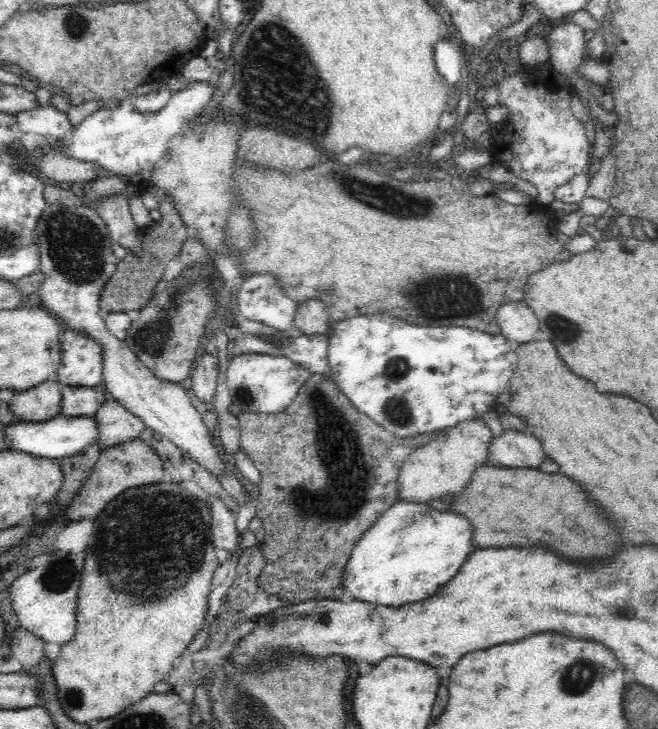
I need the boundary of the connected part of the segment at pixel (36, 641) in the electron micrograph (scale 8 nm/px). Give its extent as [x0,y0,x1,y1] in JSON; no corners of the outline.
[10,628,48,670]

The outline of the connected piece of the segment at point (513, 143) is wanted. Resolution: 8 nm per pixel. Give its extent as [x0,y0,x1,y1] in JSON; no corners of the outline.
[491,62,590,206]

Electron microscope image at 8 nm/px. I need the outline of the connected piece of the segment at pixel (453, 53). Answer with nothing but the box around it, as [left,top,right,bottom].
[434,39,462,89]

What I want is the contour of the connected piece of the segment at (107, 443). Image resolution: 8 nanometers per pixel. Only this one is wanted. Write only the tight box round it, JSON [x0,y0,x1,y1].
[93,399,146,452]

